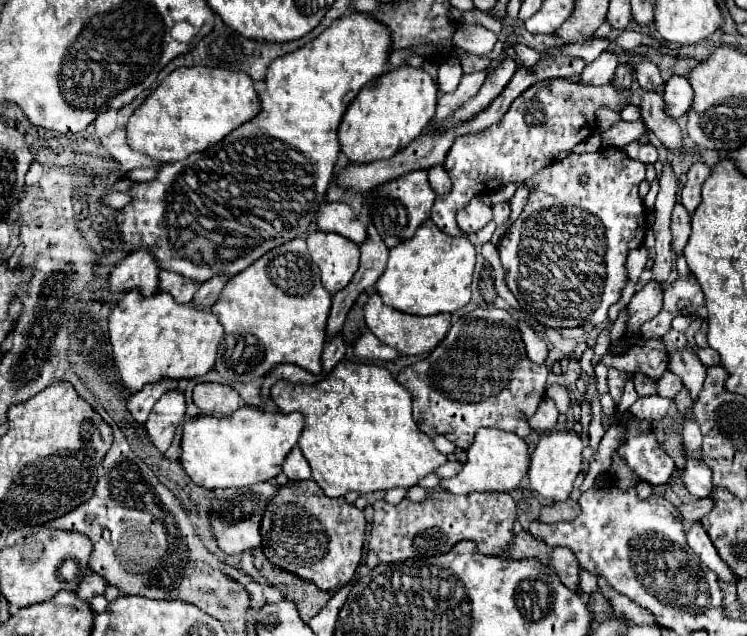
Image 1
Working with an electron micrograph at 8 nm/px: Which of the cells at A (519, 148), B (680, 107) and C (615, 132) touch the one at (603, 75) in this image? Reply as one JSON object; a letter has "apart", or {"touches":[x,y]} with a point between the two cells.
{"A":{"touches":[592,85]},"B":"apart","C":"apart"}

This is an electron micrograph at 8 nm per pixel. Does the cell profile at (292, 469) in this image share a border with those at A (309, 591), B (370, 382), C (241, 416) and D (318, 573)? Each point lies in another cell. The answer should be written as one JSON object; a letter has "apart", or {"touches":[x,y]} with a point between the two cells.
{"A":"apart","B":{"touches":[306,459]},"C":{"touches":[286,456]},"D":{"touches":[300,480]}}

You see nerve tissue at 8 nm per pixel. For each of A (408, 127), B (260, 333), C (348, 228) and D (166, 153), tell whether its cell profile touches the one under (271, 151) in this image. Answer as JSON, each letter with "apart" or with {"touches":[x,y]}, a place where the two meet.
{"A":{"touches":[350,104]},"B":{"touches":[265,253]},"C":{"touches":[317,209]},"D":{"touches":[221,139]}}

